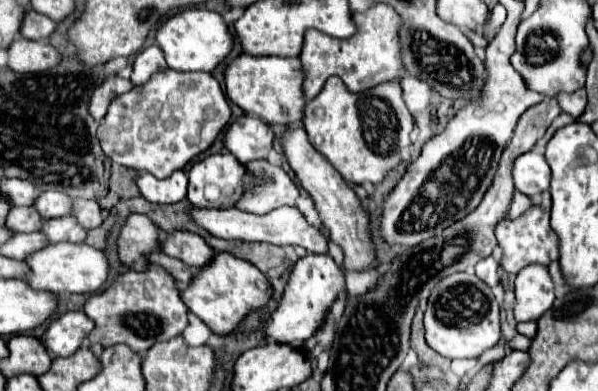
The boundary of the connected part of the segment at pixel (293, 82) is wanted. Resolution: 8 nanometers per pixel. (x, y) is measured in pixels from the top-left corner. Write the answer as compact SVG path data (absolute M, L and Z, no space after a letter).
M238 56L226 68L226 92L228 98L238 104L246 114L258 116L268 124L298 124L304 116L304 70L300 58L278 58L278 56Z

